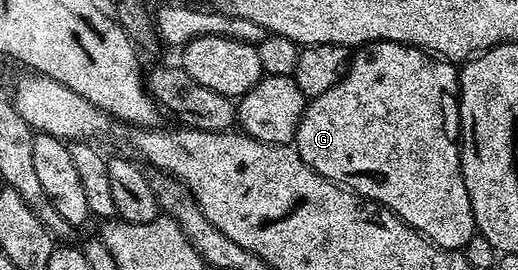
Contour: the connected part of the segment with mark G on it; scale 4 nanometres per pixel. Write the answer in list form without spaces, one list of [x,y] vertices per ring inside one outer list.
[[[370,42],[367,46],[357,49],[351,55],[347,74],[342,81],[334,84],[330,92],[322,92],[322,96],[311,99],[304,107],[304,115],[298,126],[298,132],[294,139],[297,152],[302,160],[314,172],[318,172],[326,180],[336,182],[346,190],[352,190],[362,198],[368,198],[372,202],[379,202],[390,212],[410,224],[418,233],[431,240],[435,246],[441,246],[447,250],[463,251],[465,244],[470,241],[472,235],[477,233],[476,221],[470,208],[470,196],[466,192],[466,184],[462,180],[462,168],[460,167],[460,79],[458,70],[453,63],[437,56],[435,53],[421,50],[419,46],[407,46],[401,42]]]

